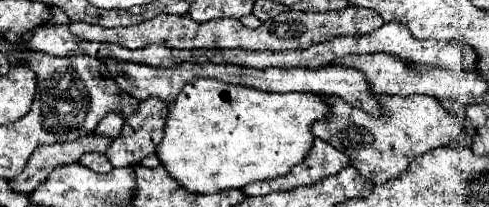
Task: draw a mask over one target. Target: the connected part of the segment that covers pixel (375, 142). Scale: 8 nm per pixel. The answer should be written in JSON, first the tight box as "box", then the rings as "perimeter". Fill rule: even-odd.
{"box":[313,95,463,184],"perimeter":[[[377,95],[383,116],[375,118],[347,102],[339,96],[323,96],[331,104],[329,120],[317,120],[313,124],[313,134],[331,146],[347,152],[351,166],[355,166],[373,184],[385,184],[387,180],[399,178],[411,162],[439,146],[449,146],[463,134],[463,126],[453,114],[449,114],[433,96],[409,95],[406,97]]]}

